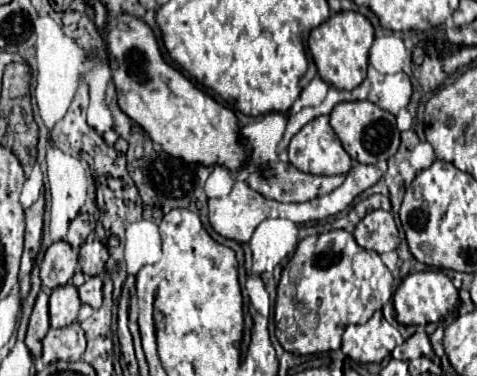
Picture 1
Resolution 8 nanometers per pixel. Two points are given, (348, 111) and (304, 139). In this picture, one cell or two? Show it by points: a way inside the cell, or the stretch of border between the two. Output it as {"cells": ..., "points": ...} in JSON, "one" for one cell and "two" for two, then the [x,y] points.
{"cells":"two","points":[[330,115],[331,126],[339,137],[343,148],[351,156],[353,163]]}

